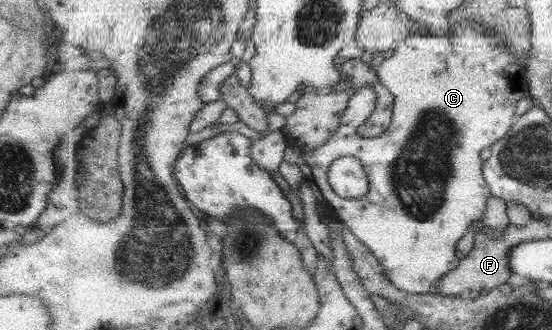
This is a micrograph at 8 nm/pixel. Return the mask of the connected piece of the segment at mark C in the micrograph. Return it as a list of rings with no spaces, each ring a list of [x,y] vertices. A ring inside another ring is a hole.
[[[469,21],[467,25],[459,25],[459,23],[456,23],[455,28],[455,35],[451,37],[449,36],[435,36],[432,33],[425,35],[425,36],[411,36],[408,37],[405,40],[402,40],[398,43],[398,46],[396,49],[391,52],[387,59],[384,59],[376,68],[376,72],[378,73],[380,82],[385,85],[385,87],[388,87],[389,90],[391,90],[391,93],[394,95],[394,113],[392,117],[391,125],[389,126],[389,129],[383,133],[383,135],[380,135],[377,138],[364,138],[361,137],[358,134],[358,127],[355,127],[353,123],[343,123],[343,118],[341,118],[341,125],[337,132],[333,133],[334,136],[329,136],[325,141],[324,144],[321,147],[318,147],[319,149],[313,149],[313,151],[307,151],[305,153],[305,164],[300,166],[304,177],[303,179],[309,184],[310,189],[314,193],[314,197],[335,211],[335,213],[338,215],[339,221],[344,223],[344,225],[348,225],[350,227],[350,230],[354,232],[355,235],[358,236],[359,239],[362,240],[362,242],[369,247],[375,254],[375,257],[382,263],[382,266],[384,267],[384,271],[386,272],[386,276],[399,288],[405,291],[408,291],[409,293],[416,293],[416,294],[433,294],[437,293],[437,285],[439,282],[441,282],[442,276],[445,274],[449,274],[450,271],[453,271],[459,264],[460,259],[458,256],[458,243],[463,239],[463,237],[466,236],[466,233],[470,230],[470,227],[475,225],[476,222],[481,221],[484,218],[484,215],[486,214],[486,209],[488,206],[488,198],[492,194],[492,191],[490,190],[490,186],[487,183],[486,176],[483,173],[483,164],[484,161],[482,160],[482,152],[484,150],[487,150],[488,148],[491,148],[494,143],[497,143],[501,141],[503,138],[506,137],[506,135],[511,131],[511,128],[515,125],[515,122],[517,121],[517,115],[515,114],[515,111],[517,111],[517,103],[519,103],[519,99],[523,99],[523,97],[531,97],[530,91],[529,91],[529,85],[527,85],[527,79],[525,79],[525,75],[521,75],[521,63],[515,63],[515,57],[513,57],[513,53],[507,49],[507,47],[503,47],[503,45],[497,45],[497,39],[493,39],[493,35],[489,35],[489,29],[486,29],[482,23],[473,23],[473,21]],[[342,157],[357,157],[359,161],[364,165],[365,171],[367,172],[369,183],[370,183],[370,190],[367,192],[367,195],[365,197],[359,197],[357,199],[351,199],[351,198],[345,198],[339,194],[336,193],[332,185],[330,184],[329,180],[329,169],[331,167],[331,164]]]

